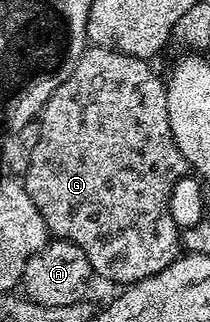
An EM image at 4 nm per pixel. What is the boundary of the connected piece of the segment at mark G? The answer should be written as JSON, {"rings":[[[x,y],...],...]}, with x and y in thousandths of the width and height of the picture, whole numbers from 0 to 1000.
{"rings":[[[424,140],[381,171],[352,224],[290,255],[286,270],[219,311],[205,342],[181,357],[190,419],[181,447],[152,475],[143,522],[105,543],[105,562],[143,621],[162,621],[162,646],[200,671],[229,702],[233,730],[290,752],[348,752],[410,795],[438,823],[438,848],[462,866],[500,863],[514,876],[624,882],[695,870],[738,848],[771,845],[819,811],[867,789],[867,711],[833,689],[810,658],[814,599],[829,578],[900,537],[905,519],[886,484],[848,472],[848,447],[829,447],[829,422],[810,410],[810,348],[790,335],[800,270],[776,239],[743,233],[729,196],[700,180],[619,174],[600,161],[533,155],[519,143]]]}

